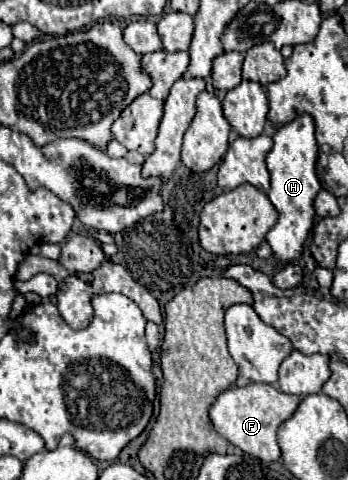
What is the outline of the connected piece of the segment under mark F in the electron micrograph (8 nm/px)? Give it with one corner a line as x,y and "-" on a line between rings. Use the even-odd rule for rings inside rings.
252,382
244,388
232,386
224,390
210,408
210,420
218,434
222,434
230,444
240,448
246,454
262,462
274,462
280,458
280,446
276,442
276,430
280,422
288,420
296,406
300,404
300,396
286,394
272,384
258,384

